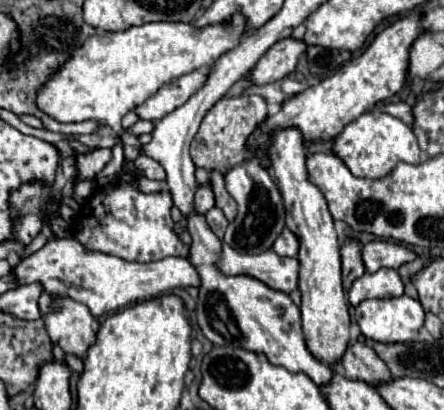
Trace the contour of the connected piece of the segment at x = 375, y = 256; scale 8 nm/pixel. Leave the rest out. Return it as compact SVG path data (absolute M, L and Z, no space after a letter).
M374 239L374 241L368 241L362 245L362 259L364 259L366 271L374 273L382 267L398 269L402 263L416 259L416 253L402 247L400 243Z

